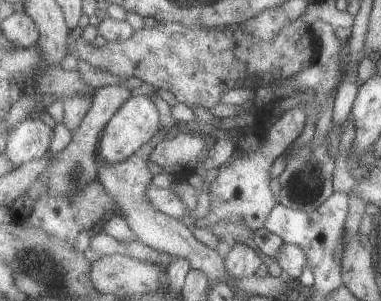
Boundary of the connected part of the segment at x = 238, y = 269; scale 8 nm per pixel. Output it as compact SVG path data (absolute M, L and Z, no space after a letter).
M234 242L231 252L225 260L231 276L238 280L253 277L260 270L260 266L265 263L258 252L261 251L241 242Z

